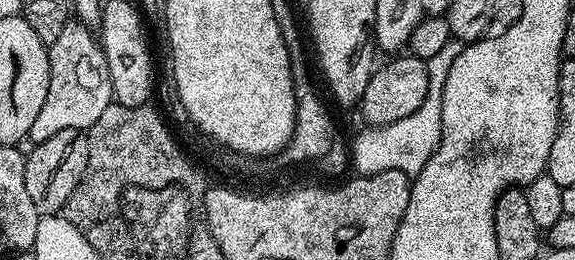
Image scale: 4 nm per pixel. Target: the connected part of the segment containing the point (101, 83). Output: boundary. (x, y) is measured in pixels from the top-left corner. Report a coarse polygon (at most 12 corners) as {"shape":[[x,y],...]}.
{"shape":[[70,19],[47,48],[28,135],[88,131],[114,104],[98,34]]}

